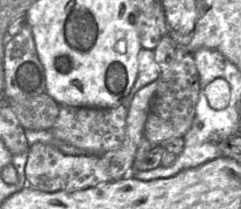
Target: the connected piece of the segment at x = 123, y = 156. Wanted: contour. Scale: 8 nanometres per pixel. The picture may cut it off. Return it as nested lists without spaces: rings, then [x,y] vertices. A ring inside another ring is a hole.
[[[156,80],[142,87],[134,95],[128,107],[125,136],[117,149],[101,155],[68,155],[40,142],[29,146],[25,164],[27,186],[47,193],[73,192],[123,179],[125,175],[131,172],[136,151],[141,139],[144,137],[144,125],[157,86],[158,82]]]

